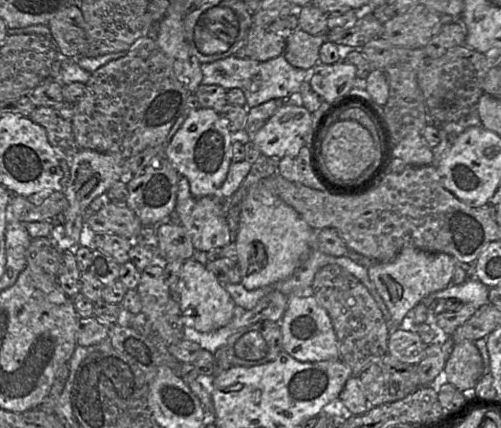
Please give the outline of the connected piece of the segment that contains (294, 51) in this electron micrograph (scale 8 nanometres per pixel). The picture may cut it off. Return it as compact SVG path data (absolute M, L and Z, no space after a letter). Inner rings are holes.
M297 28L285 34L284 57L290 65L308 70L319 62L319 50L326 42L325 33L310 35Z

